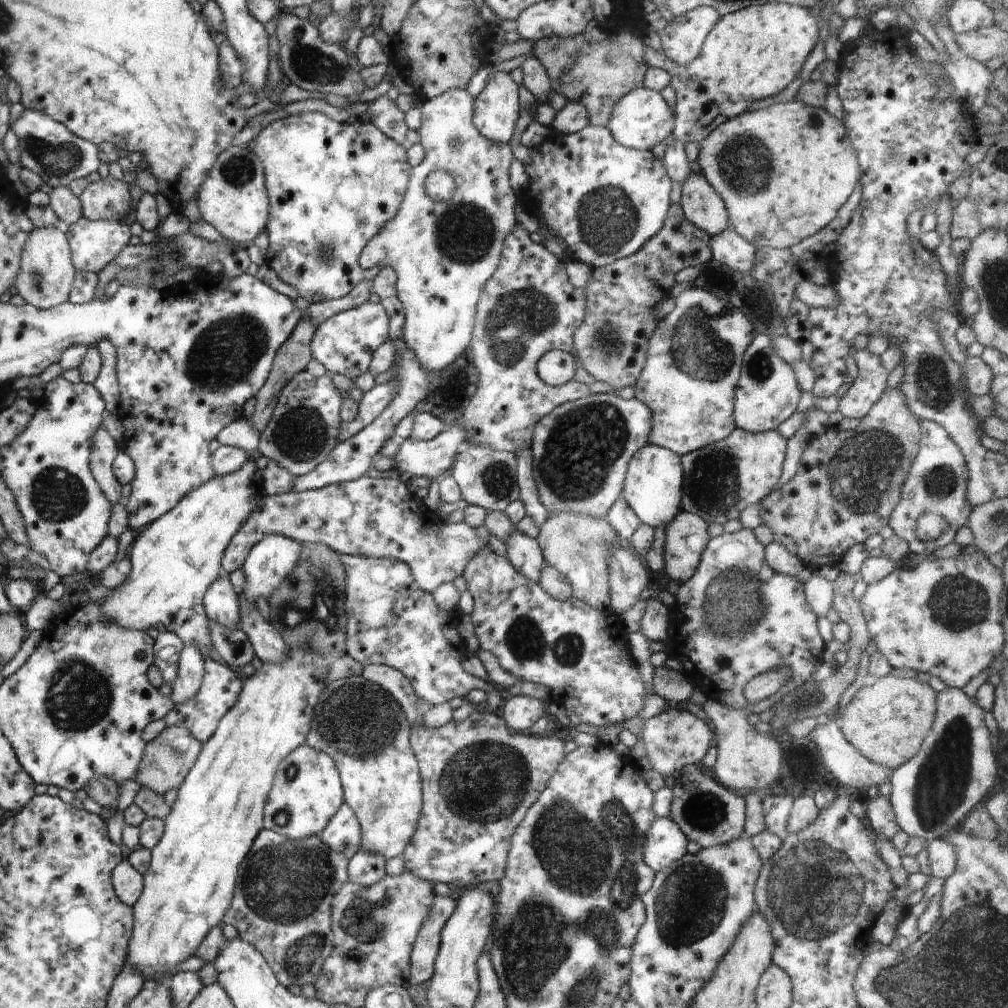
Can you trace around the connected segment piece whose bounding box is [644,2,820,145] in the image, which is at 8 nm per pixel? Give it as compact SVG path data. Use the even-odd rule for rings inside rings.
M773 2L760 6L752 5L727 15L721 15L716 26L706 36L700 54L684 66L674 64L663 50L645 46L644 56L647 66L666 68L670 75L669 85L676 94L673 138L680 140L684 145L692 142L699 144L720 124L748 111L756 100L773 97L782 92L799 76L802 65L810 56L810 52L814 50L818 38L820 38L820 26L811 9Z

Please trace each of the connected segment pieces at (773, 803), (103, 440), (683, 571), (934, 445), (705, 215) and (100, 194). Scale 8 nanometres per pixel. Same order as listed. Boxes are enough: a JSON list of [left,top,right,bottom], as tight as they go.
[[762,794,795,838],[90,428,125,506],[663,510,709,584],[888,420,973,557],[680,173,730,236],[80,175,130,221]]

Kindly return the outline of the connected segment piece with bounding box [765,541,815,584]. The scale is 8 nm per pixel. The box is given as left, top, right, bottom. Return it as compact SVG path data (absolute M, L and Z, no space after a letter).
M772 541L765 546L766 564L780 574L796 578L798 582L806 584L812 574L815 573L813 569L805 565L797 556L790 554L790 551L779 542Z

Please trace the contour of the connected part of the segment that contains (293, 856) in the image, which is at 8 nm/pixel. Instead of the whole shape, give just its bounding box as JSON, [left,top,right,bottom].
[223,828,349,988]

